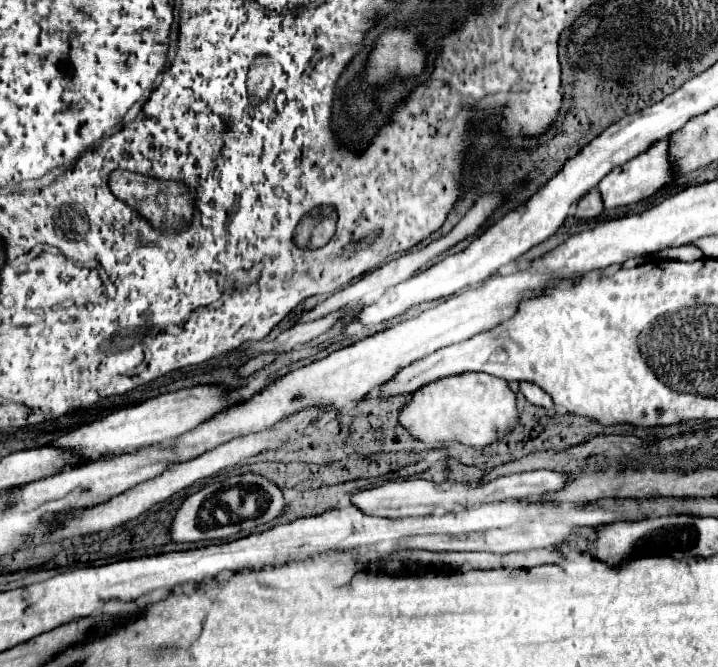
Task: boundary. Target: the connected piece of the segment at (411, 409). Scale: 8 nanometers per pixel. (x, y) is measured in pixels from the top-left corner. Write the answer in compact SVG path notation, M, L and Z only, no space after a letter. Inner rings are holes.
M466 371L454 377L444 377L418 389L412 399L400 409L398 423L416 439L428 445L462 443L470 449L484 451L492 443L510 435L520 421L516 409L516 393L506 379Z

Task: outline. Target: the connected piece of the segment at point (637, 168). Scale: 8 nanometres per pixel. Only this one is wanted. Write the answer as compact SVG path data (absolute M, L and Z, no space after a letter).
M662 139L662 141L654 143L646 153L640 153L638 157L630 159L626 165L608 173L598 183L598 187L600 187L602 199L604 199L604 207L612 209L612 207L624 207L624 205L636 203L640 199L646 199L646 197L654 195L658 189L666 187L672 179L674 179L674 161L670 157L670 141Z

